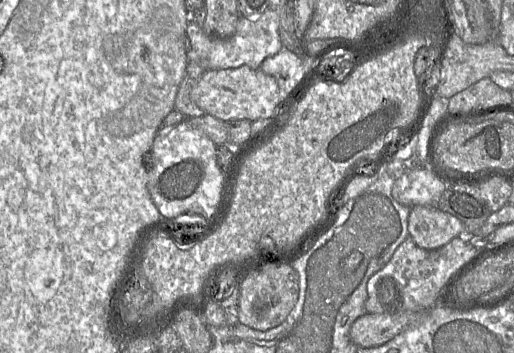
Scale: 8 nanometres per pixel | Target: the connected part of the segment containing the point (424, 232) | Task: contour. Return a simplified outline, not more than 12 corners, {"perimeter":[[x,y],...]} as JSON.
{"perimeter":[[414,206],[409,236],[435,250],[469,234],[456,217],[435,206]]}

